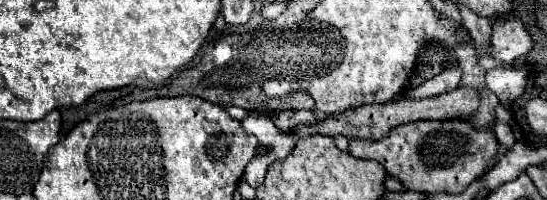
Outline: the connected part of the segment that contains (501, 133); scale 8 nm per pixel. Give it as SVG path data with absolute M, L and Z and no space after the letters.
M497 122L495 132L497 132L499 142L501 142L507 150L511 150L511 148L515 146L515 136L513 136L513 132L511 132L511 128L509 128L509 126L505 126L503 122Z

